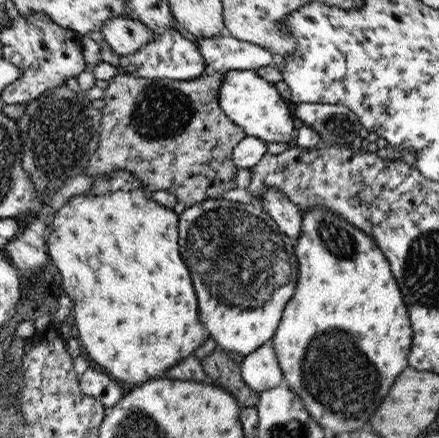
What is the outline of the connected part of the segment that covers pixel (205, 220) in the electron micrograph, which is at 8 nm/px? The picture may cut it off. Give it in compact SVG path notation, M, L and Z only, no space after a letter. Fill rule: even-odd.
M224 199L205 200L185 209L178 215L178 250L180 250L180 258L186 264L190 278L192 278L192 286L196 292L196 300L198 300L198 316L200 322L204 324L206 332L210 334L210 338L216 342L217 348L231 354L239 352L242 356L251 353L255 348L271 340L280 320L284 305L290 300L294 292L295 282L297 279L297 258L295 257L293 248L296 242L295 238L286 236L277 226L274 221L268 216L268 213L261 207L260 204L240 203L227 201Z

